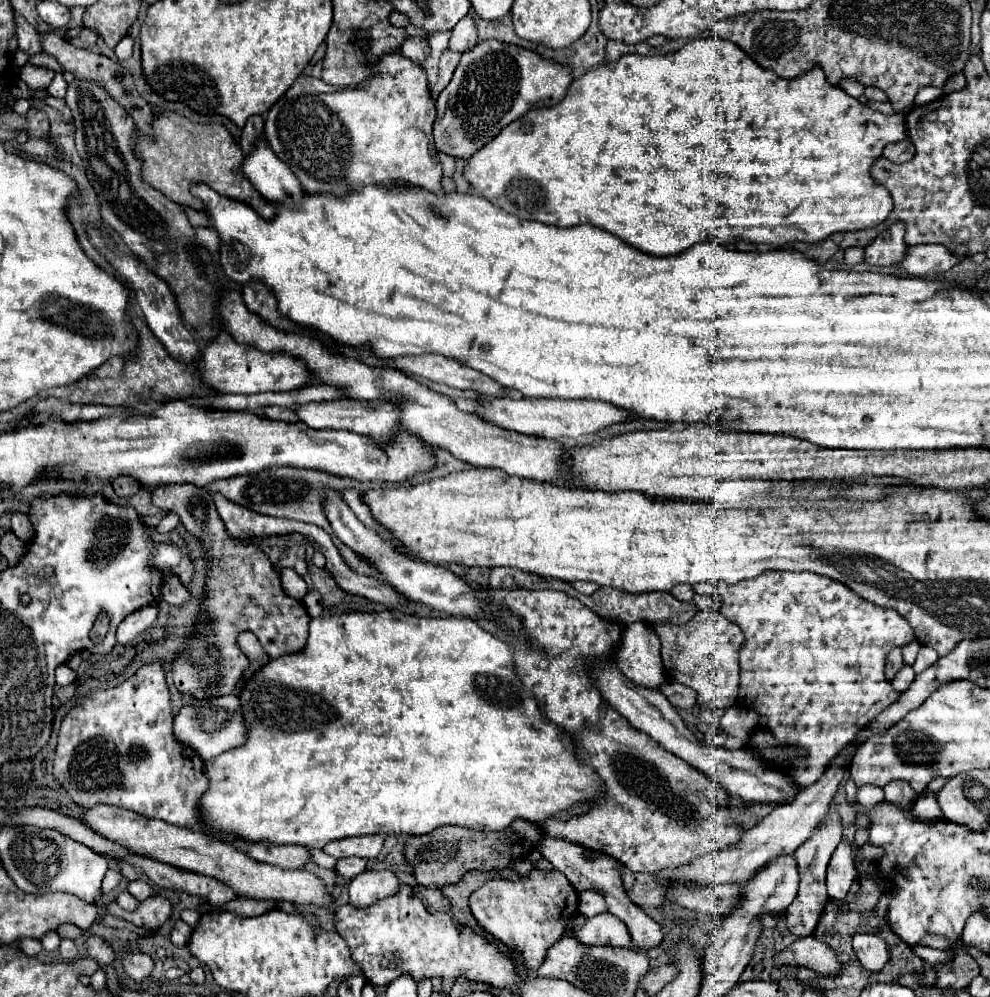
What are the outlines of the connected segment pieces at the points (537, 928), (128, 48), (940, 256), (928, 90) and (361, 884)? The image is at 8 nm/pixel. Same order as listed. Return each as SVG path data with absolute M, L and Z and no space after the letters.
M532 868L520 880L488 880L470 896L470 912L494 940L522 956L526 972L534 972L542 964L546 950L564 936L566 922L578 914L578 892L556 868Z
M124 36L124 38L116 44L116 48L114 48L114 52L116 52L116 56L118 56L120 60L130 58L130 56L132 56L132 50L134 50L134 40L132 40L130 36Z
M940 244L908 246L902 264L898 264L912 278L926 278L930 274L942 274L960 260Z
M922 86L916 94L916 100L914 104L926 104L926 102L932 102L936 98L942 96L942 88L936 88L936 86Z
M384 870L384 872L362 872L348 884L350 904L354 908L368 908L370 904L378 902L378 898L386 898L398 890L398 878Z

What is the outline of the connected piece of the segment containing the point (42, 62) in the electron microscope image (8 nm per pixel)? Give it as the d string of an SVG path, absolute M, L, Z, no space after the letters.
M42 52L42 54L37 54L36 56L31 56L28 62L39 66L45 66L52 69L54 72L62 71L61 65L56 60L56 58L54 58L53 56L46 56L44 52Z

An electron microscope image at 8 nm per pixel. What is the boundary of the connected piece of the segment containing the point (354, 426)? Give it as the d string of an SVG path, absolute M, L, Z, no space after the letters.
M332 400L332 402L308 402L308 404L296 404L294 412L300 422L308 424L310 428L330 428L330 430L348 430L356 434L364 434L374 438L376 442L386 442L392 434L400 432L398 420L400 412L398 406L388 402L356 402L356 400Z

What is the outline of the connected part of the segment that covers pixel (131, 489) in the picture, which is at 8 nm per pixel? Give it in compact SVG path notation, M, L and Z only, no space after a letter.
M118 476L118 478L114 478L112 486L114 486L114 490L116 490L118 496L132 496L132 494L136 494L140 490L138 480L132 480L130 476Z

